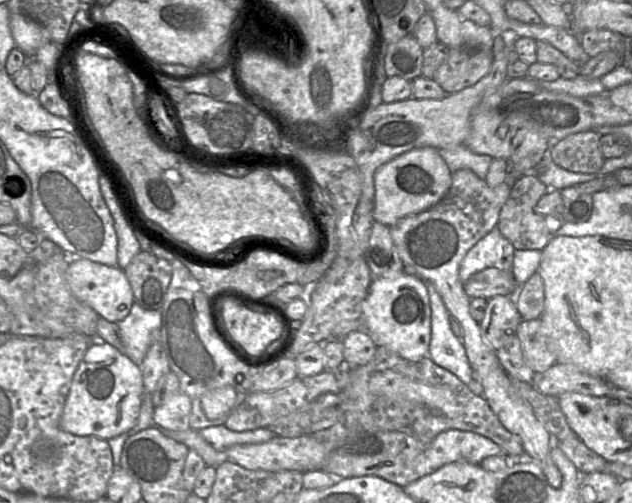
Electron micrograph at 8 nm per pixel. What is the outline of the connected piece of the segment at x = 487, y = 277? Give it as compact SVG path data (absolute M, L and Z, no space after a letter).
M489 267L475 273L463 284L463 289L470 299L482 297L489 300L497 295L515 296L518 285L512 272Z

